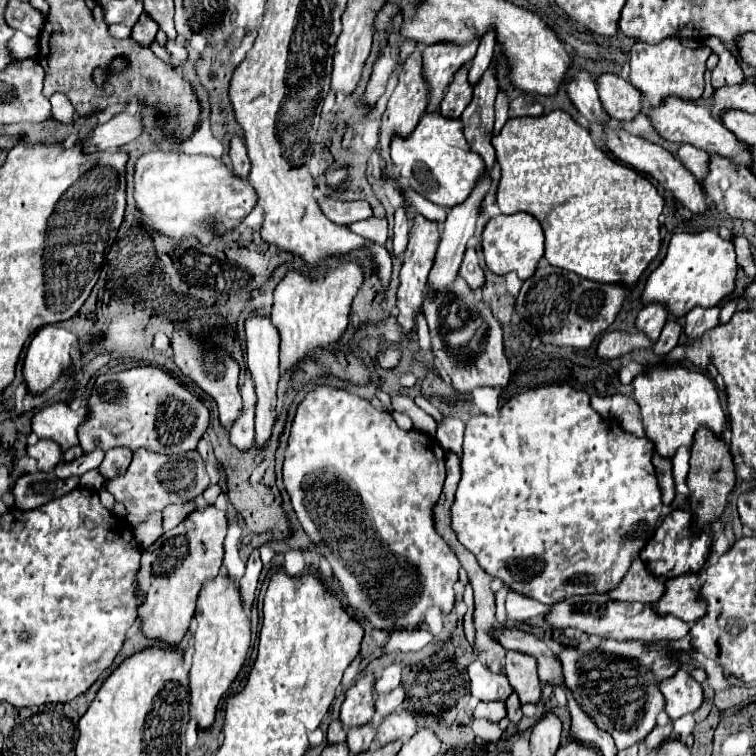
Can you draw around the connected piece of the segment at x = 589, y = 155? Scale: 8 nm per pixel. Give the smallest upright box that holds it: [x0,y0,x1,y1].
[493,110,665,288]

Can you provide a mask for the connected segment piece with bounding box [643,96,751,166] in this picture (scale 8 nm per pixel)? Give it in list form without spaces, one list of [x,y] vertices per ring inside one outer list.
[[[667,96],[659,106],[643,108],[643,114],[649,118],[655,132],[665,140],[679,142],[679,144],[691,144],[691,146],[703,148],[709,154],[719,152],[721,156],[727,156],[735,160],[737,164],[749,166],[749,160],[751,160],[749,148],[741,140],[731,136],[731,132],[727,132],[727,128],[723,128],[723,124],[711,116],[705,104],[695,104],[693,100],[683,100],[679,96]]]

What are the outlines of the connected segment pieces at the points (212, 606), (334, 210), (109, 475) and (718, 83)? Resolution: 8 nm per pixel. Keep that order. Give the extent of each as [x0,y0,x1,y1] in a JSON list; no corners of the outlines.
[[189,574,251,728],[319,200,371,224],[99,448,133,480],[705,38,743,88]]

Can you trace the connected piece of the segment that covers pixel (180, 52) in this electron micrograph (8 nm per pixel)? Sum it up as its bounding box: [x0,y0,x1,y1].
[165,37,187,62]

